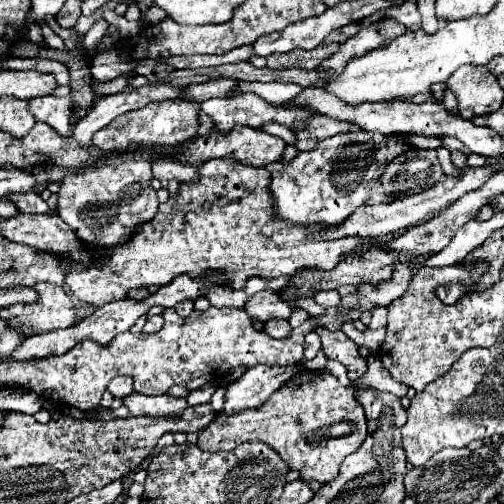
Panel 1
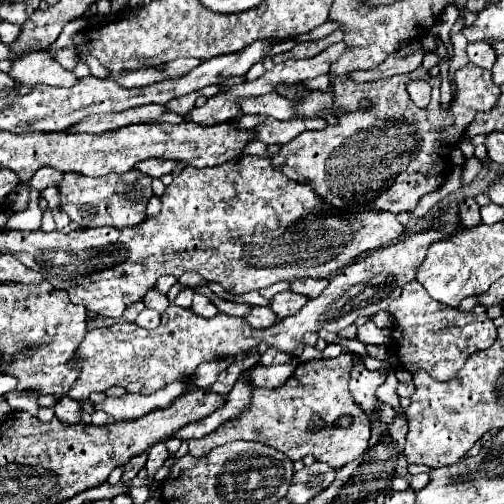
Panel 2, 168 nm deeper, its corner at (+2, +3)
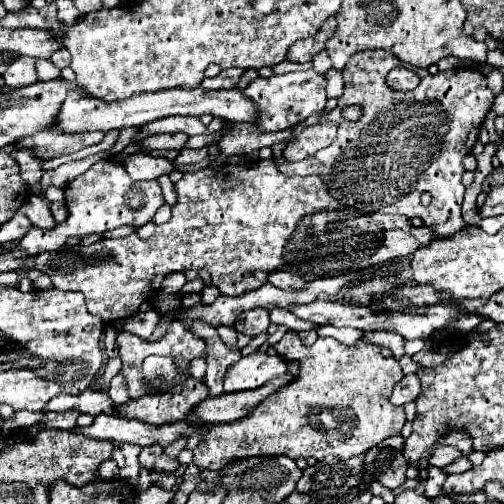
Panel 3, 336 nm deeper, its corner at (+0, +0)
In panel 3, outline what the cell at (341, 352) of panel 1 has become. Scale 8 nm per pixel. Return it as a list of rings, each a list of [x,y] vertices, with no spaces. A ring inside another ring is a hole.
[[[398,434],[370,448],[364,454],[364,468],[360,474],[360,484],[350,490],[360,494],[362,490],[370,488],[374,480],[378,480],[382,486],[390,490],[402,486],[406,482],[406,468],[408,468],[406,458],[400,454],[402,446],[404,446],[404,438]]]

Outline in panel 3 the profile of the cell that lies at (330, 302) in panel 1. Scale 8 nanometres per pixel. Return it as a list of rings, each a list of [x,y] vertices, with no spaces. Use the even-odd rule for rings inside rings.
[[[272,272],[268,276],[268,282],[278,286],[278,288],[304,288],[306,286],[306,280],[296,276],[296,274],[290,274],[290,272]]]

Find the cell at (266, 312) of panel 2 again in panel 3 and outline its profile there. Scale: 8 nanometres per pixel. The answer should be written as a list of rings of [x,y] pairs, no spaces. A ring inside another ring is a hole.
[[[252,308],[242,312],[242,316],[238,316],[236,320],[236,330],[246,334],[246,336],[258,336],[262,332],[268,330],[270,326],[270,316],[266,308]]]

